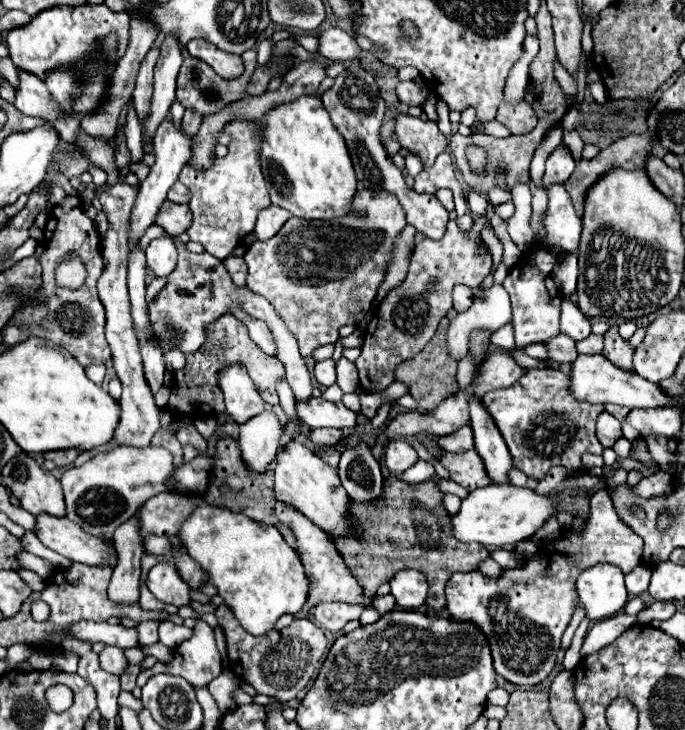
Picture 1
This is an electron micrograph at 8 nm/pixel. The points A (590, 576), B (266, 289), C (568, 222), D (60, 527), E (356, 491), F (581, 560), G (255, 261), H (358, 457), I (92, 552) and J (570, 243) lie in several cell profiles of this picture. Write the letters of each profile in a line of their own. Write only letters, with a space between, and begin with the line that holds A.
A
B G
C J
D I
E H
F

